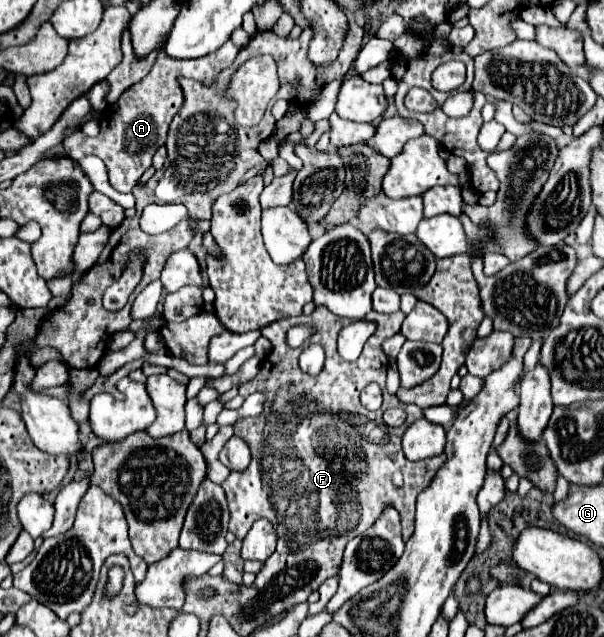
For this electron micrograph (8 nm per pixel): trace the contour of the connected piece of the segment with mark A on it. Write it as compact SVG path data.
M230 40L216 52L196 58L196 60L176 60L176 58L168 56L164 50L160 50L156 56L156 64L148 72L148 76L144 80L136 82L134 86L130 86L120 96L118 102L110 104L102 112L100 134L96 138L88 138L82 132L76 132L74 136L70 136L64 142L66 152L70 154L72 160L82 160L88 154L102 158L108 168L110 186L118 192L132 192L134 186L138 184L140 176L152 166L154 152L160 146L164 146L168 126L184 102L176 78L183 76L210 86L215 76L234 62L238 52L240 50Z

